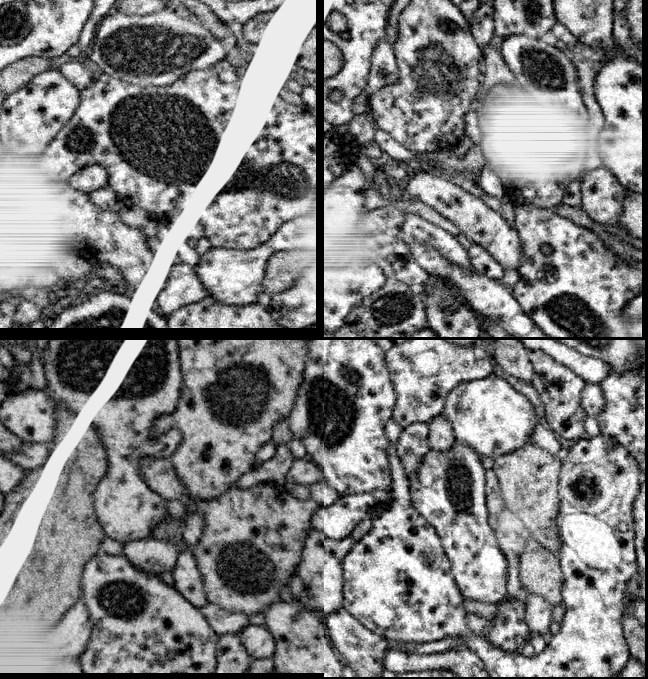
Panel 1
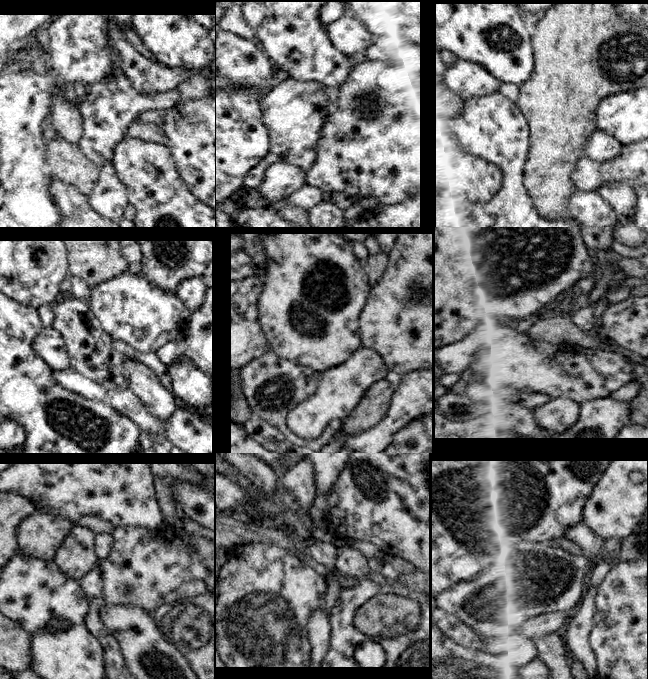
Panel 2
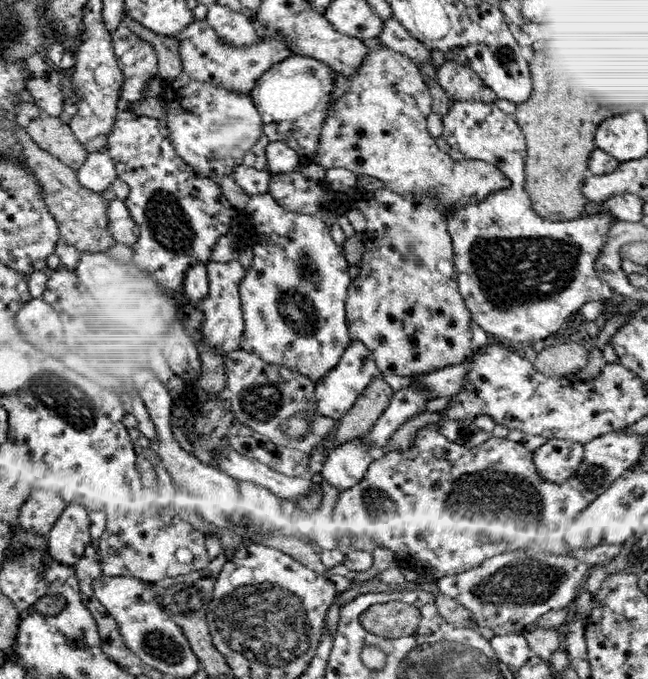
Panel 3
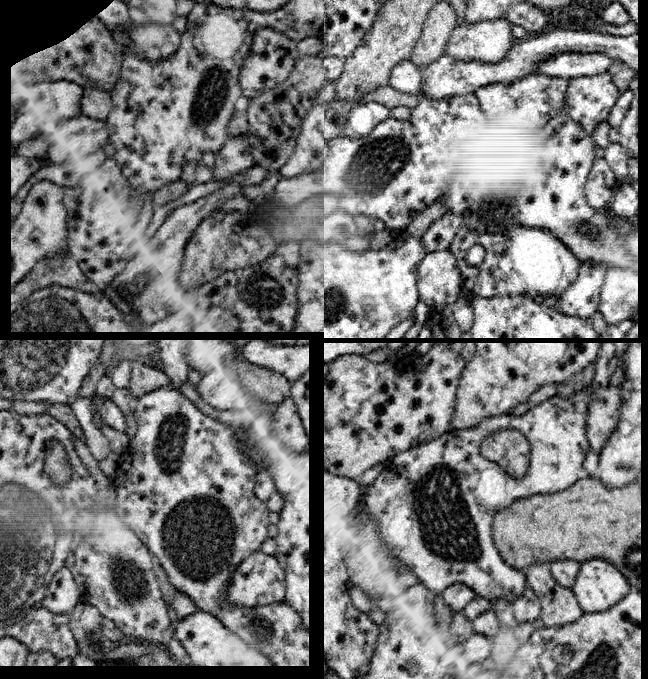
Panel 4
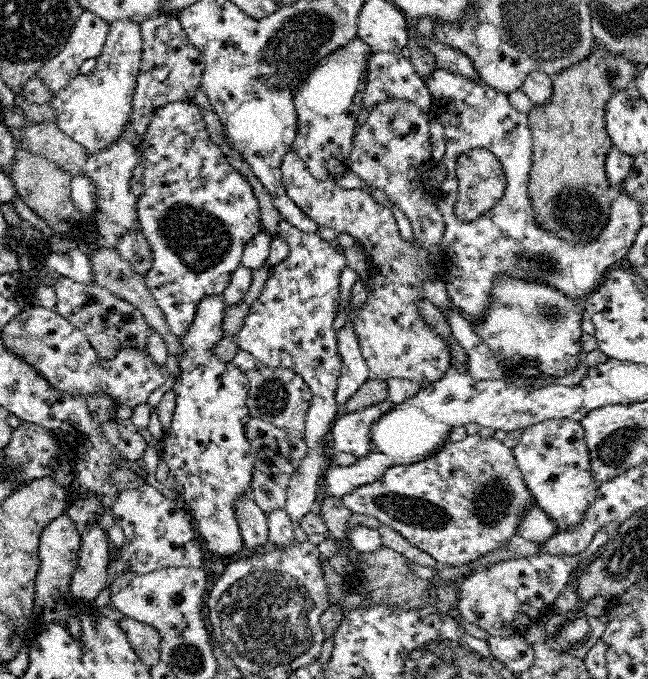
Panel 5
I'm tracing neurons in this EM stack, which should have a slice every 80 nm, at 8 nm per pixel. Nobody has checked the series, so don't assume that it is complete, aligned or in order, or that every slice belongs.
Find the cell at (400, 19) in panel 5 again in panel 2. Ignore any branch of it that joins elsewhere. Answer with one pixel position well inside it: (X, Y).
(347, 35)

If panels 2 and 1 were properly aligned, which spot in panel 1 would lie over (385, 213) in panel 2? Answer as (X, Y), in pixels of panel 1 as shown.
(246, 465)

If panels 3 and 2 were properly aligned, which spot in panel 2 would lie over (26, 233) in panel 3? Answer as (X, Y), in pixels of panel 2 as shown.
(31, 257)

